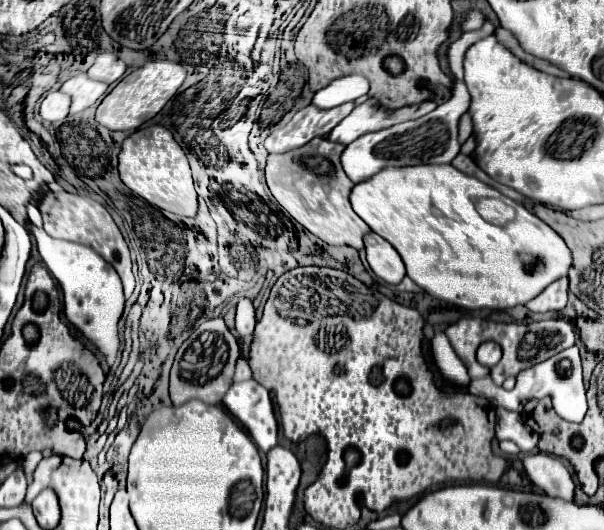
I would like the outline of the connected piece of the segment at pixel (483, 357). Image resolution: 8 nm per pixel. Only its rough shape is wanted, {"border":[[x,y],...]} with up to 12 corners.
{"border":[[484,342],[478,348],[478,362],[496,366],[502,348],[496,342]]}

